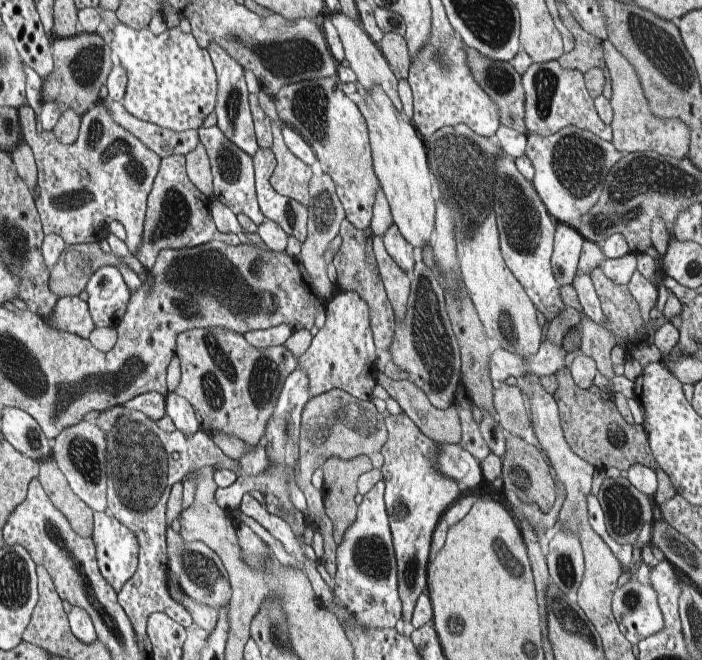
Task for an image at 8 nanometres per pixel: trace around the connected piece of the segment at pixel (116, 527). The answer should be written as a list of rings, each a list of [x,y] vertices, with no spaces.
[[[93,511],[93,533],[91,537],[94,546],[97,547],[97,562],[100,564],[101,573],[110,583],[110,586],[113,586],[115,591],[120,592],[126,581],[134,576],[139,563],[139,546],[136,536],[108,512]]]

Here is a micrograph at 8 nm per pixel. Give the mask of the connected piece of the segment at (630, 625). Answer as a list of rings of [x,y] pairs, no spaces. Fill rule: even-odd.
[[[629,579],[624,586],[617,588],[612,608],[620,629],[633,644],[660,632],[664,627],[665,618],[662,618],[661,606],[658,606],[656,590],[641,584],[638,579]]]

